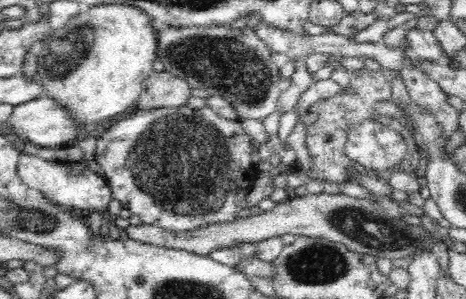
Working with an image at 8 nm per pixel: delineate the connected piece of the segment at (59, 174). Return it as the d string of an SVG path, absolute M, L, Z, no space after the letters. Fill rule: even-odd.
M21 152L17 159L16 171L18 177L28 187L41 191L52 203L66 208L84 210L89 213L106 214L111 200L111 189L107 179L94 173L88 164L70 161L50 161L40 156Z

